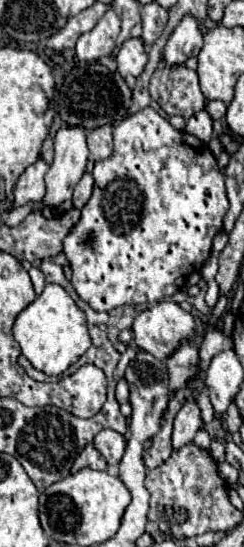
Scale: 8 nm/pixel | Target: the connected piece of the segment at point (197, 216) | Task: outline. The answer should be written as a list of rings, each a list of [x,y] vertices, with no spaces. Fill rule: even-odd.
[[[146,108],[146,110],[140,110],[136,114],[130,114],[128,118],[124,118],[116,128],[114,128],[114,152],[110,154],[110,158],[106,160],[100,160],[96,162],[94,166],[94,194],[90,196],[90,200],[86,202],[86,206],[82,208],[82,218],[80,222],[74,226],[74,230],[70,230],[70,234],[64,238],[64,254],[72,266],[72,284],[78,292],[78,296],[82,300],[86,300],[94,310],[102,312],[102,310],[114,310],[118,306],[124,306],[124,304],[154,304],[154,302],[160,302],[162,298],[168,298],[172,294],[176,294],[186,278],[192,274],[192,272],[198,272],[204,262],[210,258],[210,252],[212,252],[212,240],[214,236],[222,230],[222,218],[228,210],[228,198],[226,198],[226,186],[224,186],[224,176],[216,164],[216,158],[212,156],[210,148],[196,136],[188,134],[188,132],[182,132],[182,130],[176,130],[164,116],[160,116],[154,108]],[[92,234],[94,242],[92,246],[84,242],[84,238]]]

